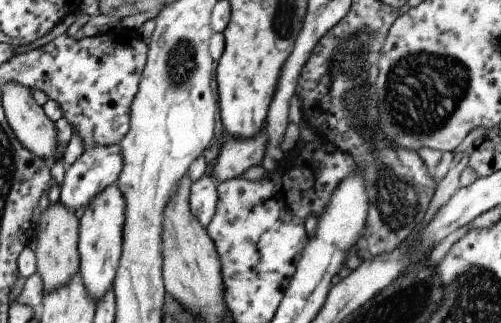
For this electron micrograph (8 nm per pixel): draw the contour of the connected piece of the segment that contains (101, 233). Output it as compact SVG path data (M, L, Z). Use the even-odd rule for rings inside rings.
M115 183L88 200L78 216L78 271L87 294L97 302L112 286L120 257L124 223L124 198Z

